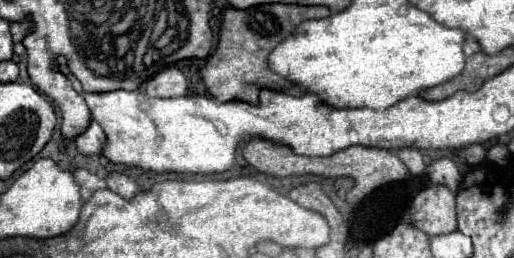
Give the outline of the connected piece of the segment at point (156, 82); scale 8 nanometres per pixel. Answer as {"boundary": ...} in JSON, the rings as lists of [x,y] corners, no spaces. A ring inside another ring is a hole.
{"boundary":[[[165,69],[147,83],[147,95],[187,95],[187,79],[177,69]]]}

